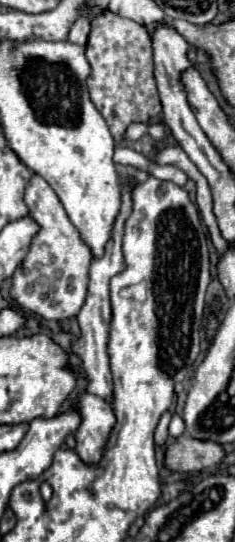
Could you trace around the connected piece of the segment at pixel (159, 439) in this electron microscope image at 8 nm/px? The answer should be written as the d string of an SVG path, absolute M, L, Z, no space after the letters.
M167 410L163 416L161 416L161 420L159 420L159 424L157 424L157 428L155 428L155 444L157 446L163 446L165 442L167 442L167 426L169 426L169 420L171 420L171 412Z

